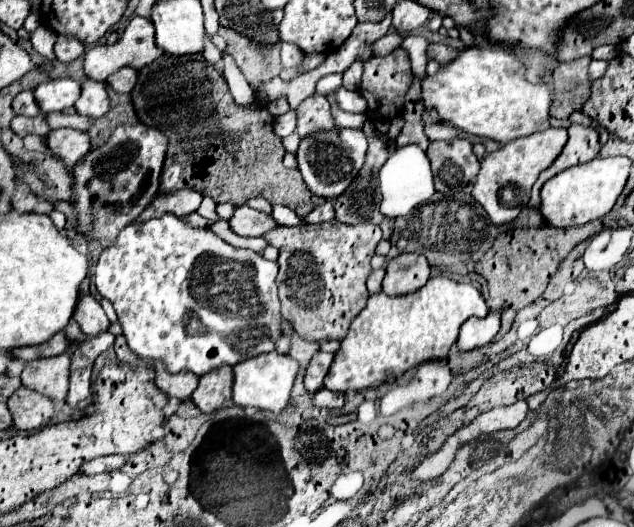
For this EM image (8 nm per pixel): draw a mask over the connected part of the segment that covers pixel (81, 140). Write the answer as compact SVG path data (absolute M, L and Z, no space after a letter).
M74 129L50 131L46 137L46 145L52 151L52 155L60 157L68 165L68 169L74 167L90 151L88 135Z

